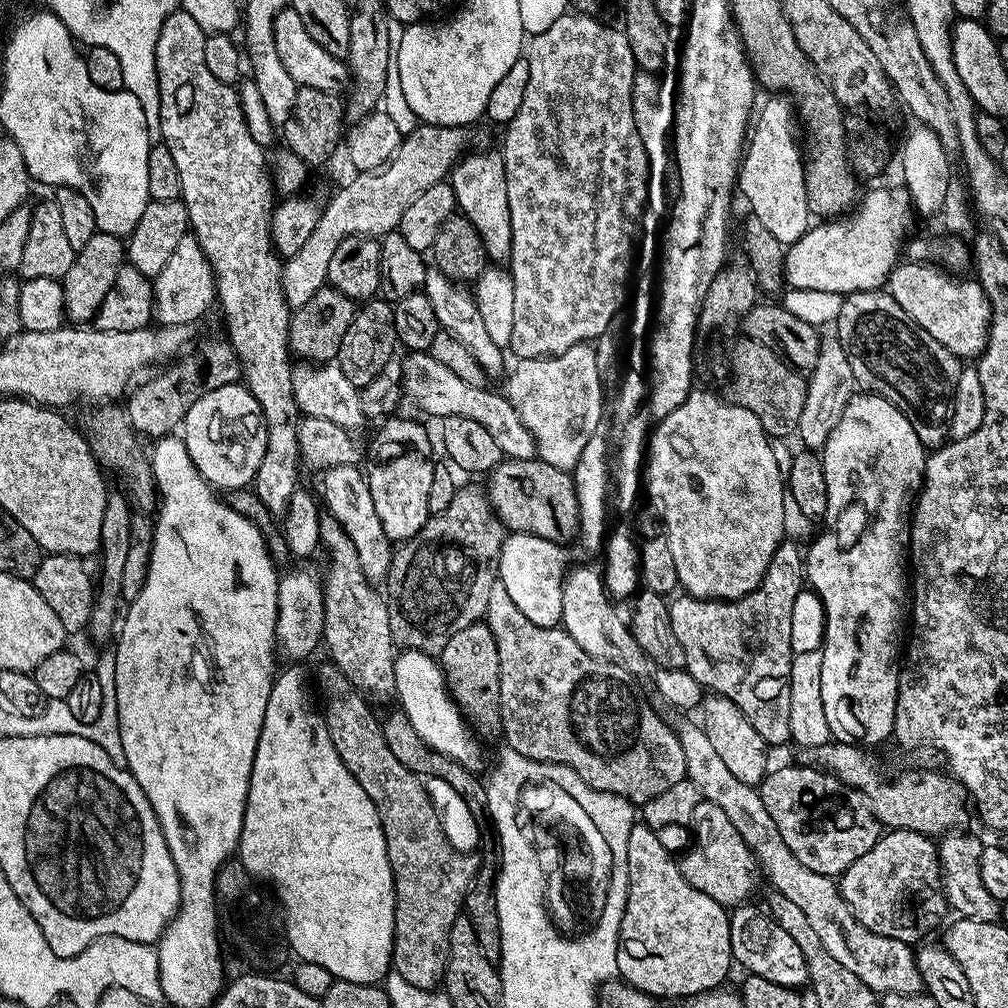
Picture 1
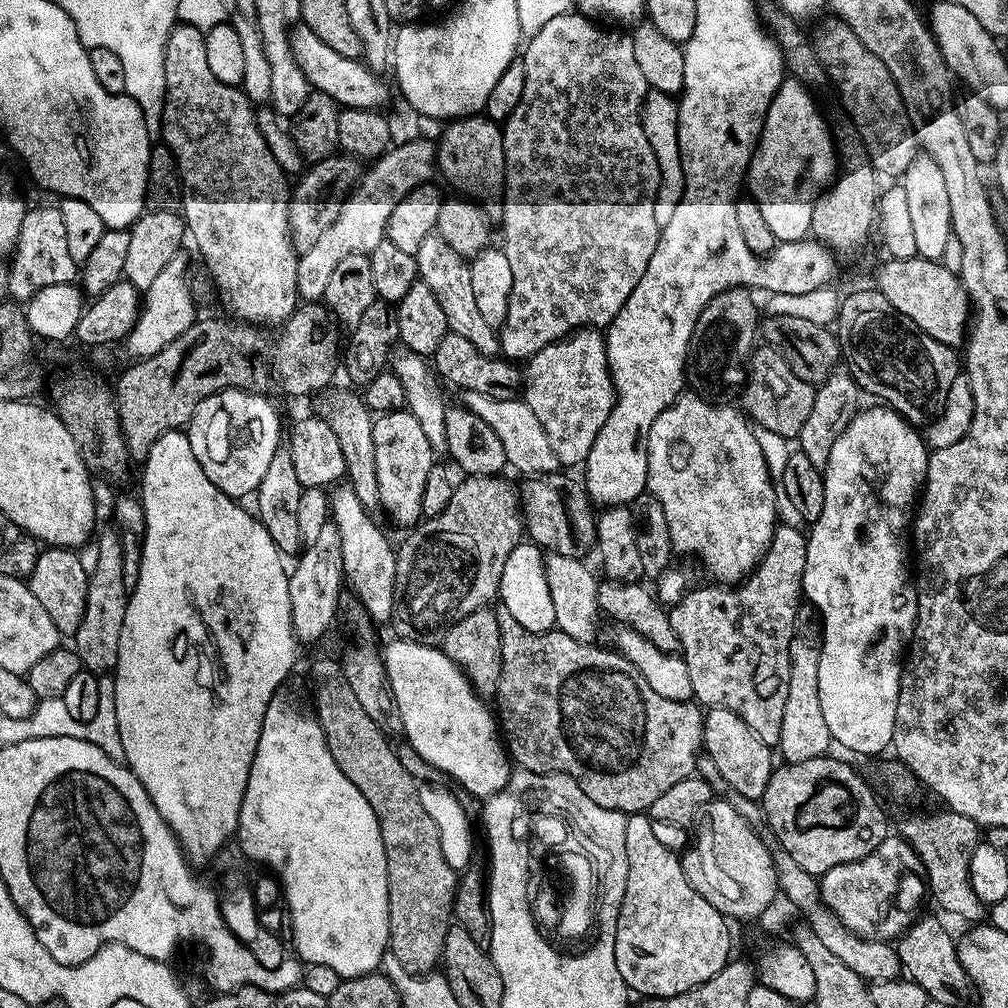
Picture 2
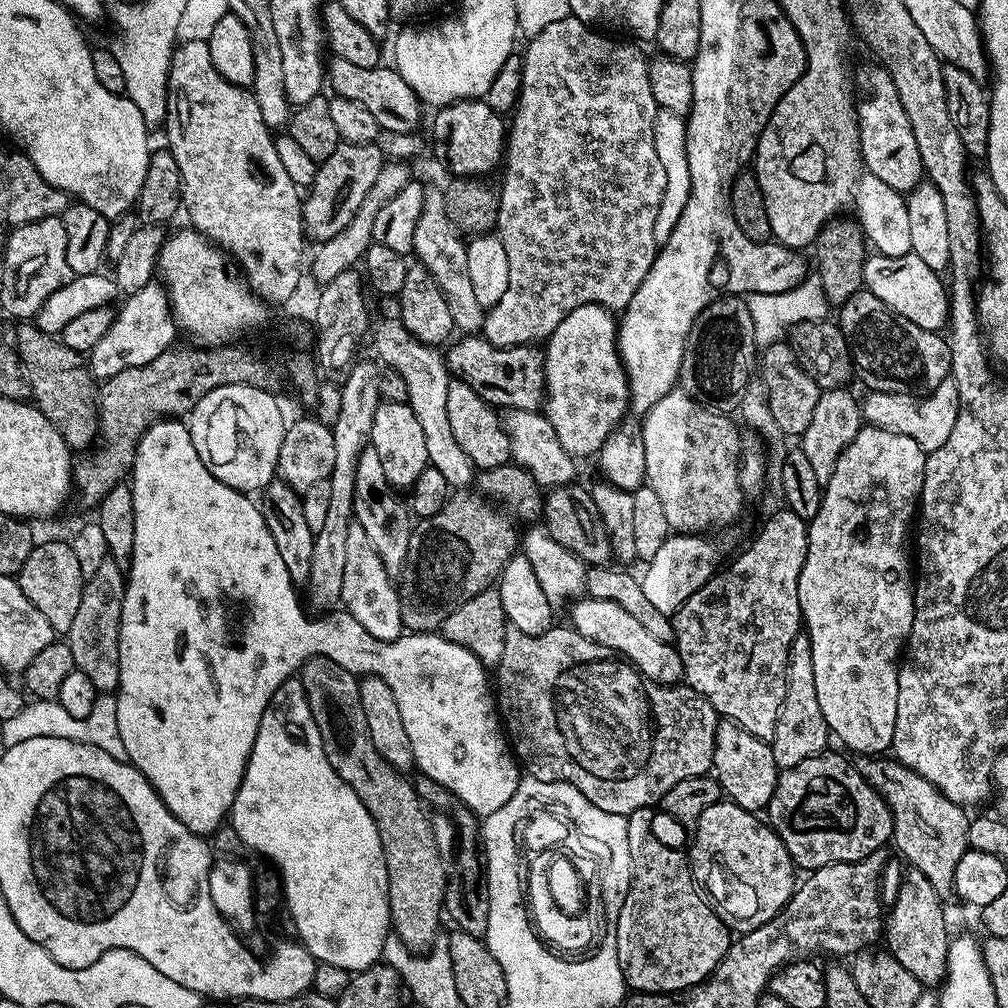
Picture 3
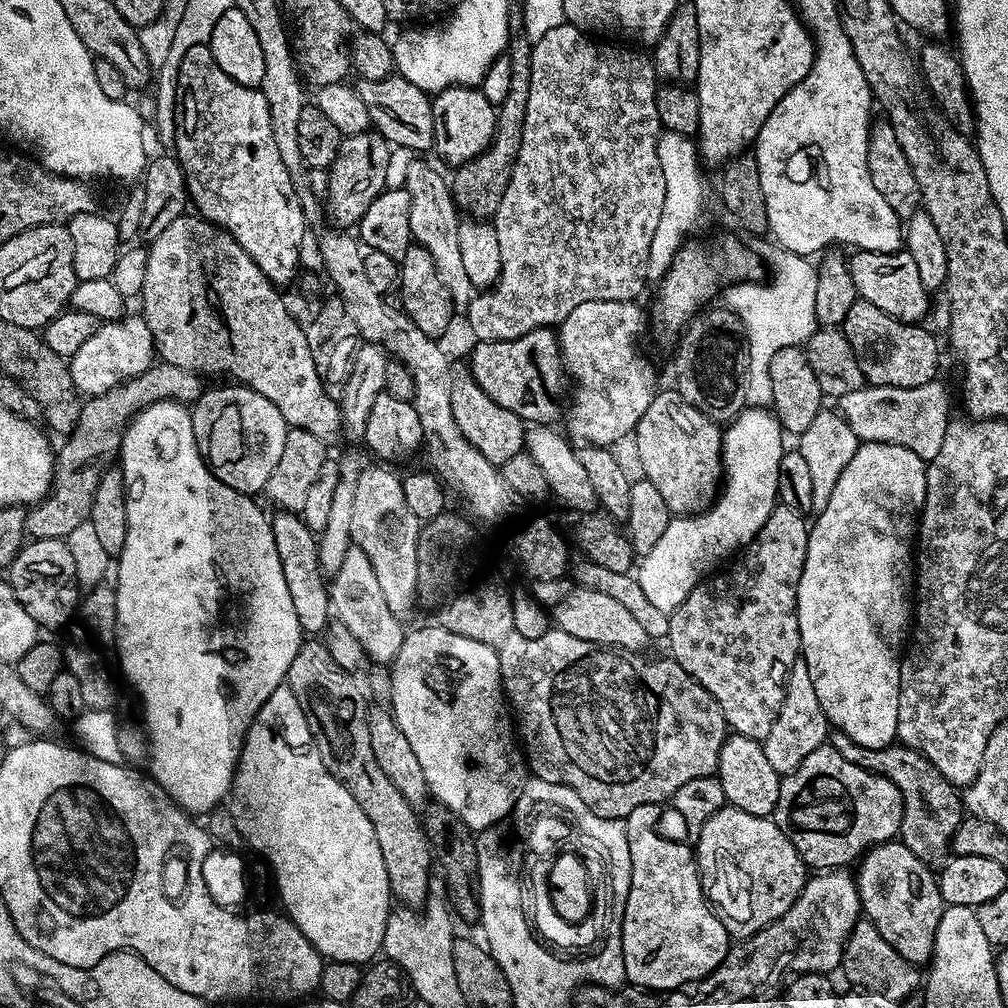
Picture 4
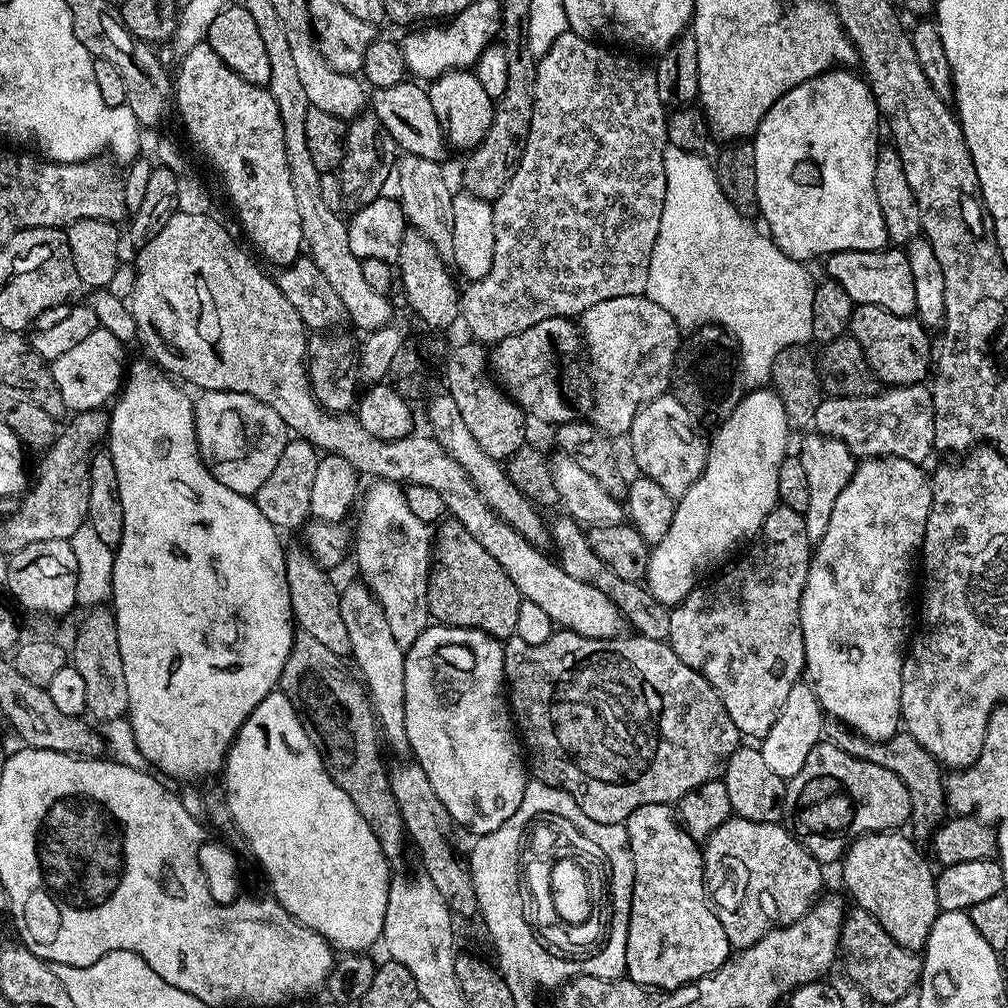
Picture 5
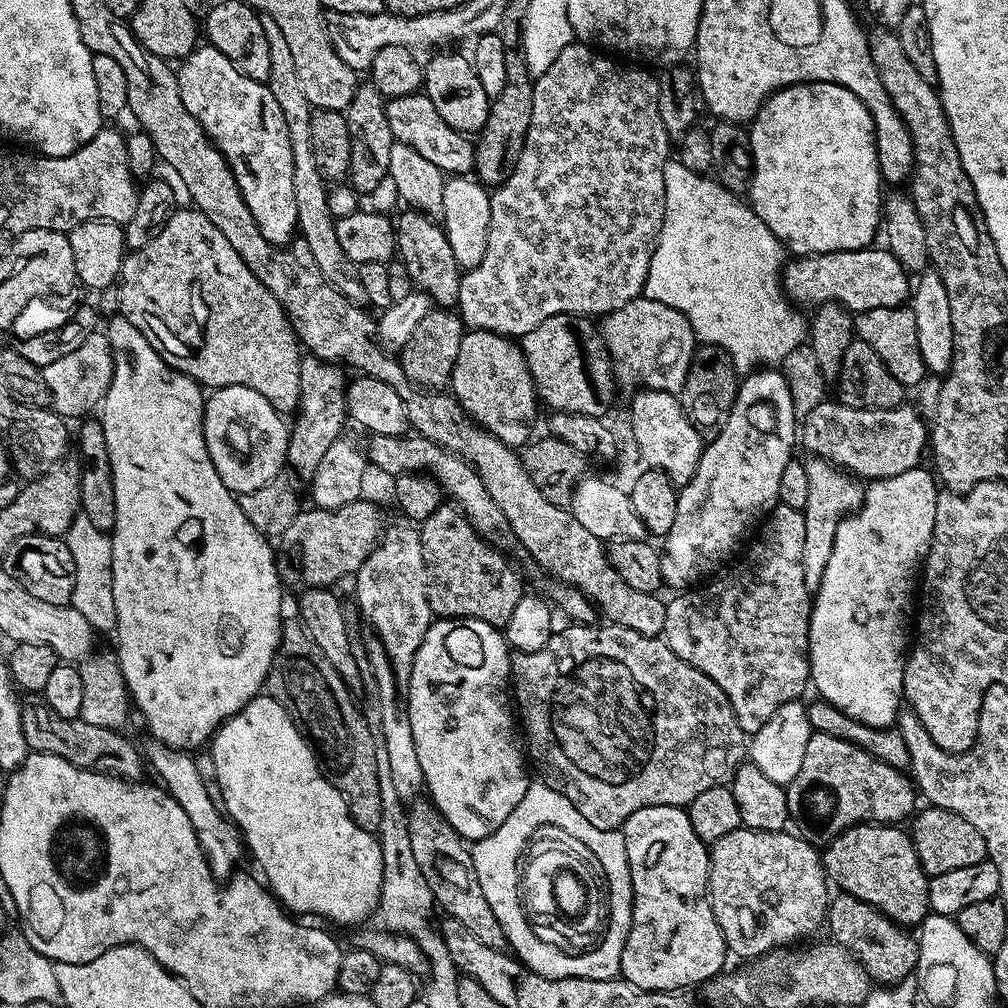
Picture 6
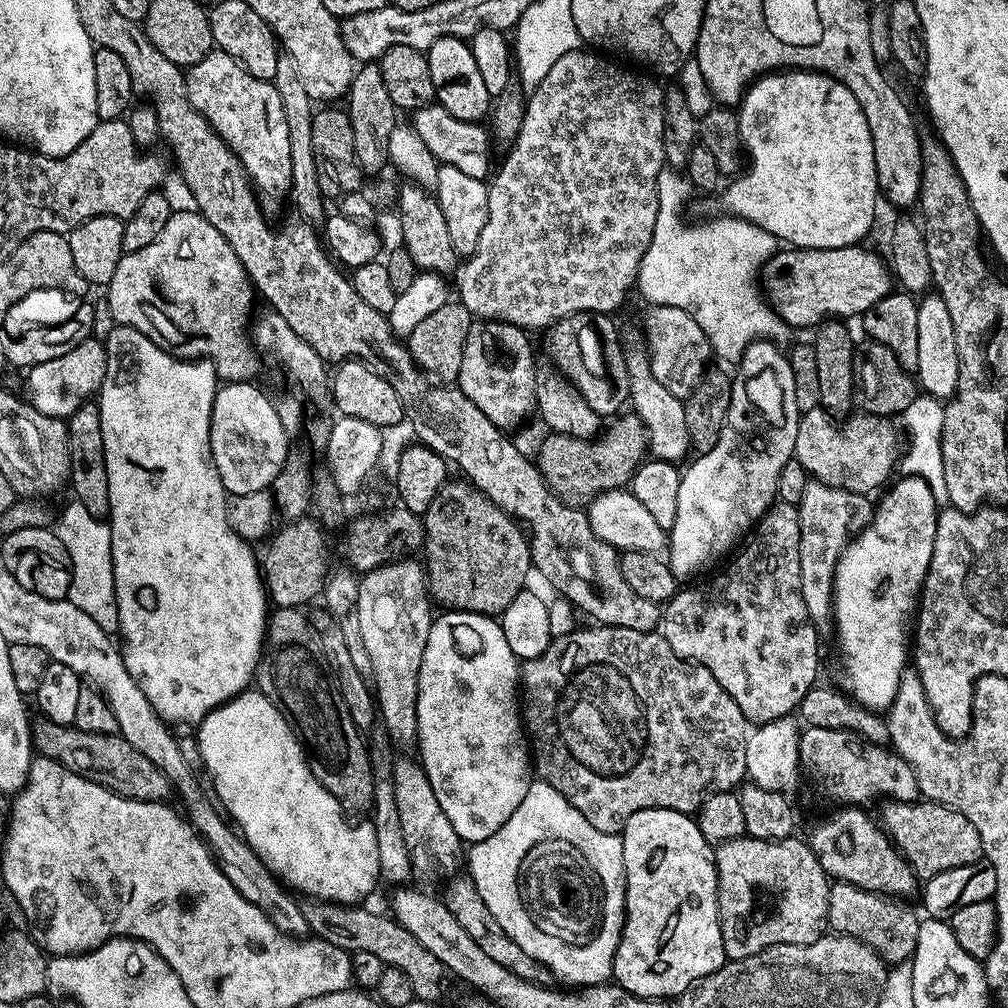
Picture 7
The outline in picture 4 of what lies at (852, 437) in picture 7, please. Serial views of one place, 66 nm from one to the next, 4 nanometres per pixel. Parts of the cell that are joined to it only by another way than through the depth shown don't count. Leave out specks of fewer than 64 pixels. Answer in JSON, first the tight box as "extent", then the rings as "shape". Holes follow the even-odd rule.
{"extent":[838,378,950,462],"shape":[[[937,378],[913,388],[865,386],[839,397],[838,411],[860,441],[904,446],[927,462],[938,454],[950,423],[948,392],[942,380]]]}

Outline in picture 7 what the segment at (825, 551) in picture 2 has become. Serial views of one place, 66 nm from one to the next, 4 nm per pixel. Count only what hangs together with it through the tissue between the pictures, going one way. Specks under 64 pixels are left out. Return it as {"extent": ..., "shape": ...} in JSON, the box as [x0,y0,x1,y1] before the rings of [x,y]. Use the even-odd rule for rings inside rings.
{"extent":[832,475,938,714],"shape":[[[903,475],[900,481],[894,484],[887,489],[889,492],[880,501],[875,501],[872,521],[868,523],[868,527],[863,532],[857,532],[848,541],[844,552],[838,558],[836,573],[832,579],[832,620],[834,628],[836,624],[836,640],[840,643],[840,652],[845,656],[844,676],[848,679],[849,688],[847,691],[861,708],[877,714],[891,707],[900,678],[906,671],[904,663],[907,660],[909,663],[910,660],[910,629],[914,624],[920,589],[924,586],[930,558],[934,554],[938,515],[938,501],[921,476]]]}

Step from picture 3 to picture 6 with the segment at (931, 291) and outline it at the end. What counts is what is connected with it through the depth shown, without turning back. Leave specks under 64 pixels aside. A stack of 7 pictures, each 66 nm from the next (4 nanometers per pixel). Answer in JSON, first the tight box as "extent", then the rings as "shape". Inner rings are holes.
{"extent":[782,247,910,314],"shape":[[[876,247],[789,259],[782,269],[782,291],[797,306],[835,302],[853,314],[875,308],[899,308],[910,296],[910,274],[887,247]]]}

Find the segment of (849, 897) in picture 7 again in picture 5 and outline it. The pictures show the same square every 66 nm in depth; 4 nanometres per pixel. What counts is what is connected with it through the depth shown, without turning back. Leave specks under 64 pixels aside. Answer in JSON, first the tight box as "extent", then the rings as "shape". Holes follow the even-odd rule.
{"extent":[840,907,923,1003],"shape":[[[853,907],[845,915],[844,925],[840,927],[840,946],[842,964],[848,976],[869,996],[869,1001],[892,1003],[915,989],[920,983],[923,959],[917,953],[906,950],[882,930],[882,926],[866,910]]]}

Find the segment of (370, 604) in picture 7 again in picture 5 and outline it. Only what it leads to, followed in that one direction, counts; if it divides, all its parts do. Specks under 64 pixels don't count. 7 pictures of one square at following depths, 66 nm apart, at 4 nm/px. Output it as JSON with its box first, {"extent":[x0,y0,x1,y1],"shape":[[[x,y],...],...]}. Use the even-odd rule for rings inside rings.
{"extent":[354,480,433,649],"shape":[[[376,480],[368,488],[368,493],[363,493],[362,499],[358,504],[358,512],[360,508],[360,521],[357,522],[356,528],[354,524],[354,556],[356,552],[356,564],[360,567],[359,579],[372,591],[372,597],[382,606],[382,614],[386,614],[386,623],[390,625],[391,632],[394,633],[394,642],[398,642],[398,646],[408,649],[418,638],[418,634],[422,634],[424,629],[429,627],[430,617],[428,614],[428,569],[432,563],[432,545],[433,537],[430,535],[429,525],[422,522],[422,518],[410,511],[410,505],[406,503],[406,494],[401,485],[396,484],[392,480]]]}

